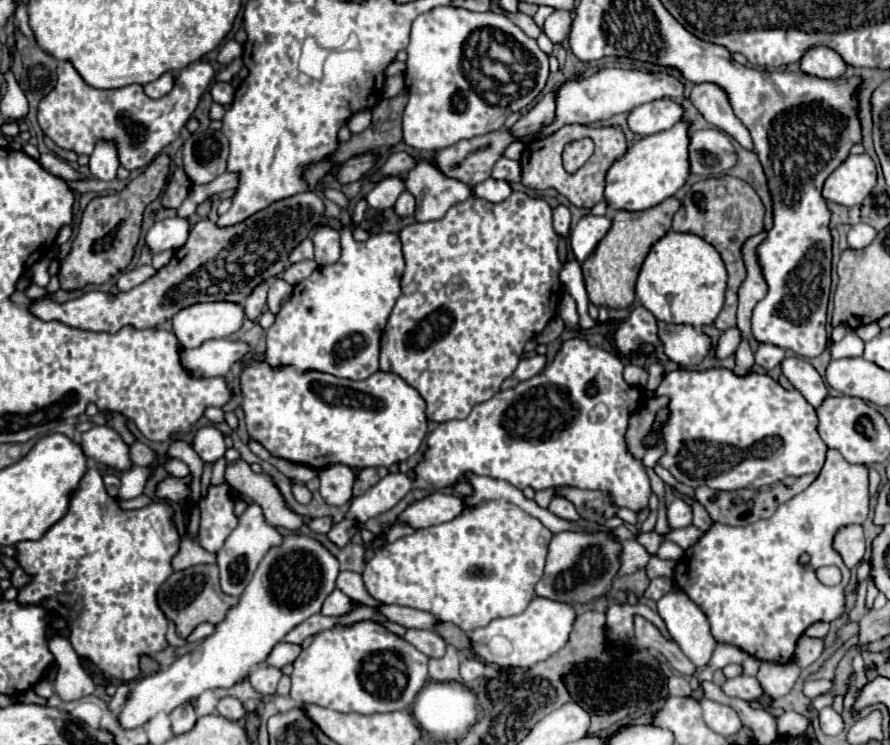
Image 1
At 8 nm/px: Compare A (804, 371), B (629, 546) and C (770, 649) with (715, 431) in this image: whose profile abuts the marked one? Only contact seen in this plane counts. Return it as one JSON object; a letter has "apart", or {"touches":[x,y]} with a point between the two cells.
{"A":{"touches":[804,397]},"B":"apart","C":{"touches":[824,461]}}

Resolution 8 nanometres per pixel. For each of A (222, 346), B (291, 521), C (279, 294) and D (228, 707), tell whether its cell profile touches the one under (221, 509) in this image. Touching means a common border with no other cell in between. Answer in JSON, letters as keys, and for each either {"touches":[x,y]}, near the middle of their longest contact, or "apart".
{"A":"apart","B":{"touches":[229,488]},"C":"apart","D":"apart"}

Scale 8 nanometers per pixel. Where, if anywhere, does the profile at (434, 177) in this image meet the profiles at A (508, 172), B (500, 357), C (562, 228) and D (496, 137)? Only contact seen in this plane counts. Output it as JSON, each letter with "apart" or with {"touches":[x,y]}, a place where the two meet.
{"A":"apart","B":{"touches":[444,214]},"C":"apart","D":{"touches":[447,175]}}

